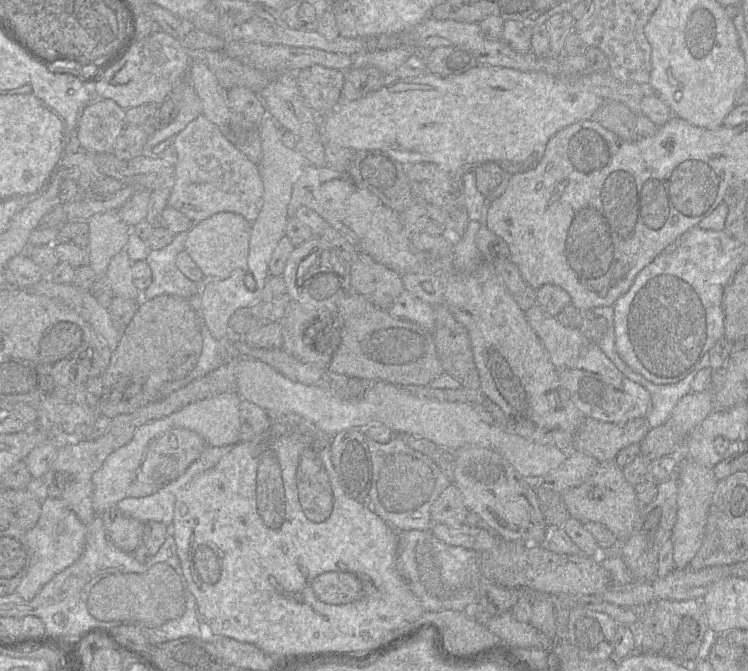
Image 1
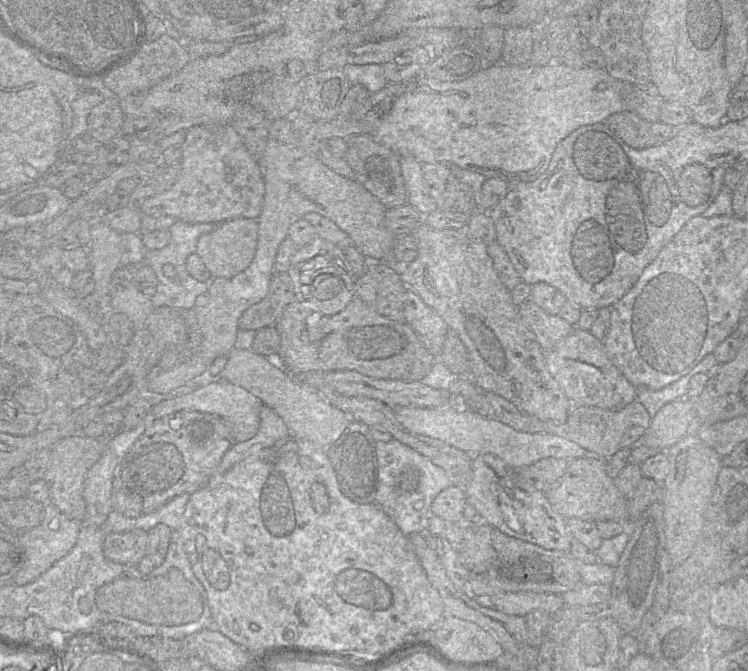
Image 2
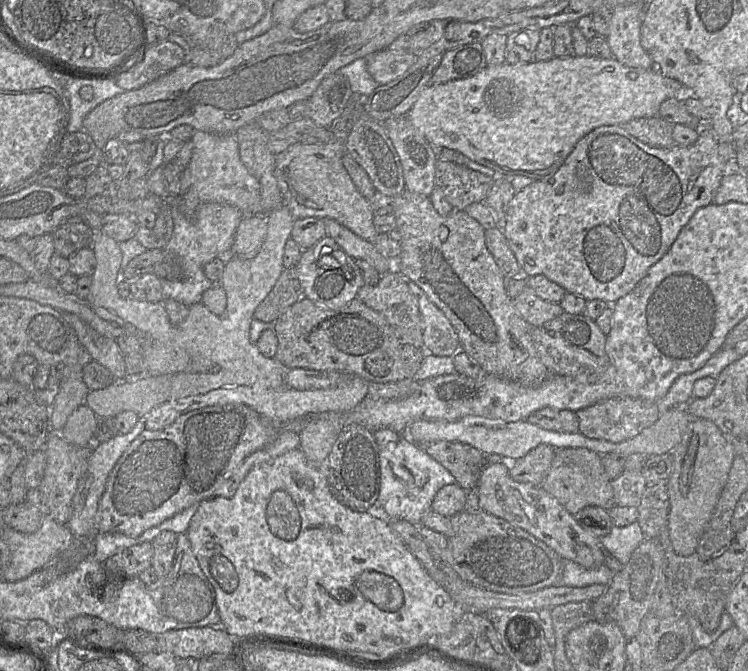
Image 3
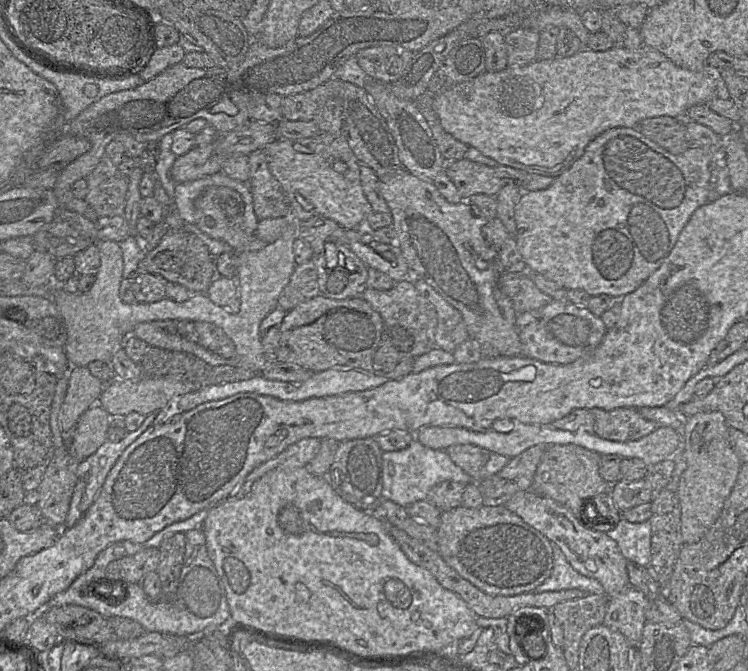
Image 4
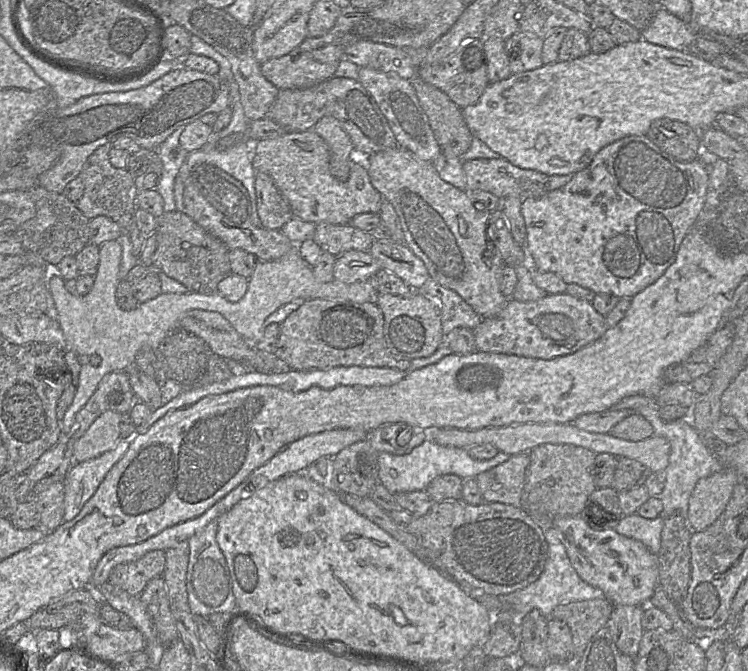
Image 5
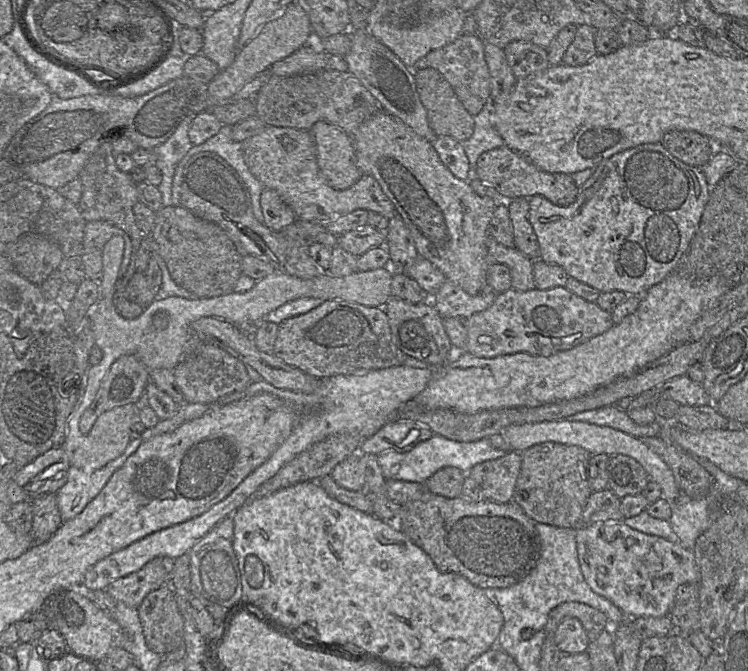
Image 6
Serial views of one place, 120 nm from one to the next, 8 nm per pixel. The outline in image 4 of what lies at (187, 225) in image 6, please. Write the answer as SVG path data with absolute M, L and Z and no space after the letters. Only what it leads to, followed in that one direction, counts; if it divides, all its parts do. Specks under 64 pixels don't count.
M170 228L157 247L146 250L137 271L158 274L167 282L185 287L191 294L206 294L212 281L221 277L217 272L215 258L195 234Z

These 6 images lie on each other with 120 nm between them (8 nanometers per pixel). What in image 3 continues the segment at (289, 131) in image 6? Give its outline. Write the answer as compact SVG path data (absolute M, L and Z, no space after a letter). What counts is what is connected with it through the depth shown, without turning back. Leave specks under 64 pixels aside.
M352 94L341 116L328 128L334 134L330 142L297 143L276 155L275 176L285 205L295 220L307 217L331 218L361 238L374 242L378 234L373 223L376 204L358 191L342 162L343 156L347 153L349 133L364 113L364 97L368 96Z

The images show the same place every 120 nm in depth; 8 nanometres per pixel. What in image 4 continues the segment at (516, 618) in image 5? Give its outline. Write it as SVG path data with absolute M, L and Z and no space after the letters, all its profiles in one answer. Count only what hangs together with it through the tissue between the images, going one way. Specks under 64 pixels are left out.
M553 545L553 569L550 577L533 592L581 590L588 594L603 594L599 581L583 576L567 561L559 547Z

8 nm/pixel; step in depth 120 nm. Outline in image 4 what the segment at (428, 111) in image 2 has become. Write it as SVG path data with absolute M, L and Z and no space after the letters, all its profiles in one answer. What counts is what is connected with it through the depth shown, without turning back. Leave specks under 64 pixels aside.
M614 45L607 51L592 51L583 48L581 51L569 57L554 57L542 61L535 60L524 66L507 66L506 69L499 72L485 71L472 80L458 84L440 94L436 94L434 109L442 127L447 133L468 147L478 149L483 155L492 158L498 164L520 169L530 174L557 177L566 171L584 153L586 146L593 138L605 130L615 127L633 128L637 122L657 116L677 118L685 114L693 105L707 104L707 102L716 98L717 77L721 76L710 70L693 72L679 67L660 52L652 48L647 48L646 46L642 46L640 49L634 51L622 45Z

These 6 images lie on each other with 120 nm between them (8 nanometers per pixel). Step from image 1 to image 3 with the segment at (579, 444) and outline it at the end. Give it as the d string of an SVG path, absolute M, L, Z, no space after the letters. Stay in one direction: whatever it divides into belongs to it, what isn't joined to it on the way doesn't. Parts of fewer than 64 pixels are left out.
M626 396L612 397L575 411L579 420L579 432L588 438L621 443L629 440L660 417L656 402Z

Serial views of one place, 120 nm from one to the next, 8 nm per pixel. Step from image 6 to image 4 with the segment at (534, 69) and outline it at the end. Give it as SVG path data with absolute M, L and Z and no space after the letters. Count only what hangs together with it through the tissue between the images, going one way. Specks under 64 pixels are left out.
M517 28L505 33L508 66L524 66L537 59L540 32Z

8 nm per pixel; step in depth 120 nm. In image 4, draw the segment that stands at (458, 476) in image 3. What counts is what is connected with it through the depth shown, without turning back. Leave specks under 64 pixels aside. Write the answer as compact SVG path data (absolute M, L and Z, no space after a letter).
M456 444L445 451L452 461L471 477L472 482L481 481L481 470L491 455L489 450L473 444Z

